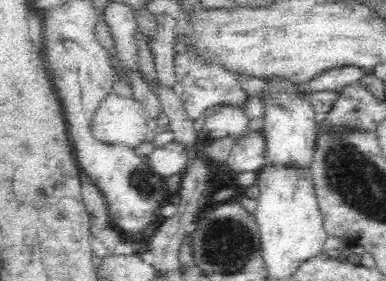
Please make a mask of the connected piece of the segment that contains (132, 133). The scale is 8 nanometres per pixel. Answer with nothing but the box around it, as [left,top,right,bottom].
[88,94,150,147]

